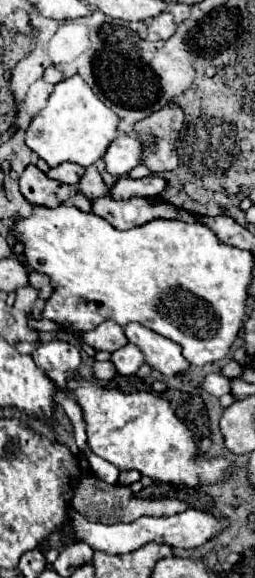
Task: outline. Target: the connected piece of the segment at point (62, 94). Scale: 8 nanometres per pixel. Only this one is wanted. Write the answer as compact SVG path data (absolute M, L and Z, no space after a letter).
M74 75L54 87L46 107L32 119L26 131L26 145L50 167L58 167L64 161L90 167L104 157L108 143L116 139L118 121L118 115L98 99L90 85L80 75Z

